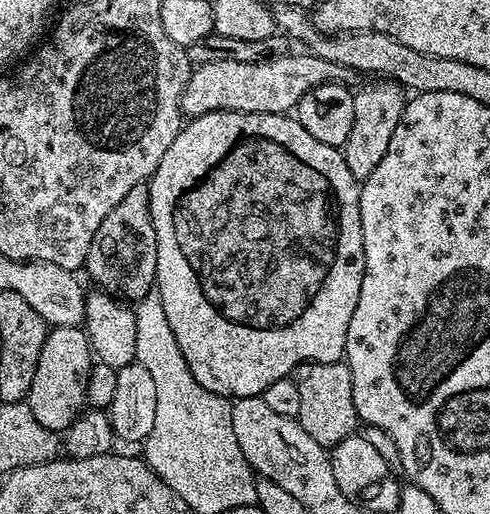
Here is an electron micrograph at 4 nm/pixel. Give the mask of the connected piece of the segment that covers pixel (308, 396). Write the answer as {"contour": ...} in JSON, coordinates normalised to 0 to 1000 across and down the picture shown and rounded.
{"contour":[[[700,700],[688,704],[629,704],[612,708],[598,726],[614,772],[608,821],[663,874],[678,874],[688,860],[727,846],[737,819],[729,790],[720,790],[720,728]]]}

